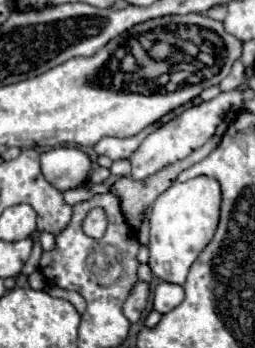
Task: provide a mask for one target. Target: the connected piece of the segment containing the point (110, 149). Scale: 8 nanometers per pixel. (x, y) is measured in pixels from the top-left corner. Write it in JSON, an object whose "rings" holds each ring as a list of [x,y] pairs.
{"rings":[[[153,124],[153,126],[145,128],[143,132],[139,132],[137,136],[123,138],[123,140],[121,140],[121,138],[101,138],[101,140],[93,146],[93,150],[95,150],[97,154],[105,154],[105,156],[109,156],[111,160],[129,158],[129,154],[141,144],[141,140],[143,140],[147,134],[151,134],[155,128],[157,128],[157,126]]]}

